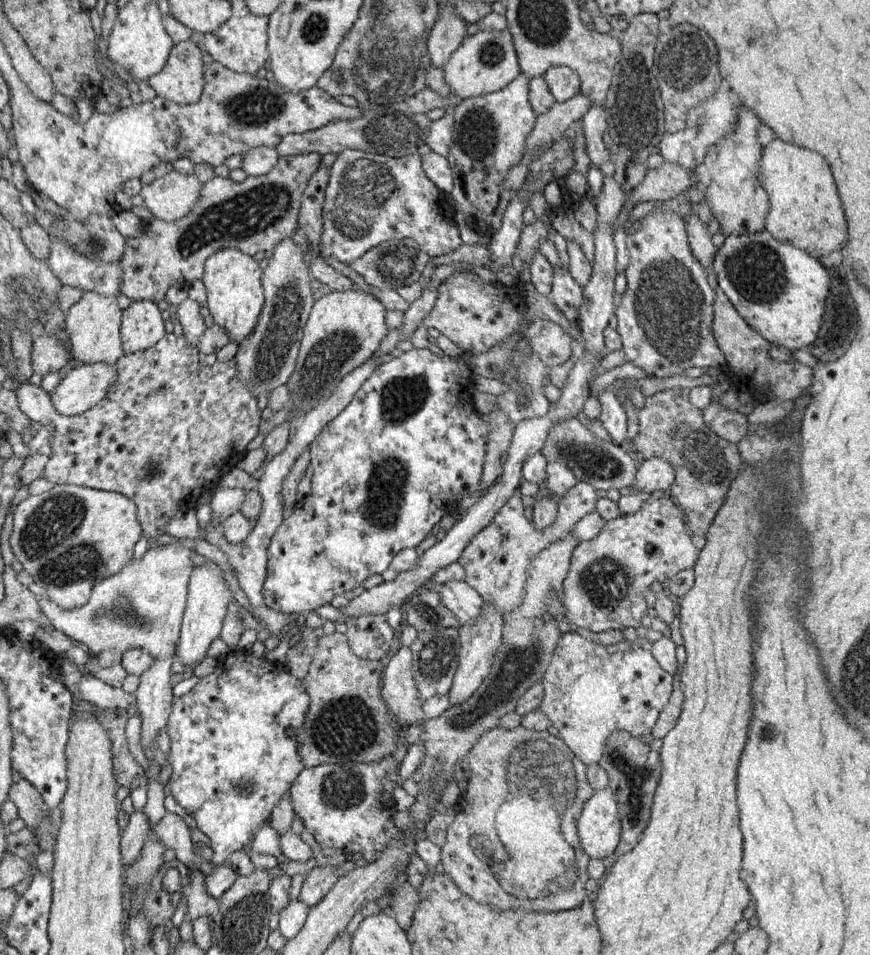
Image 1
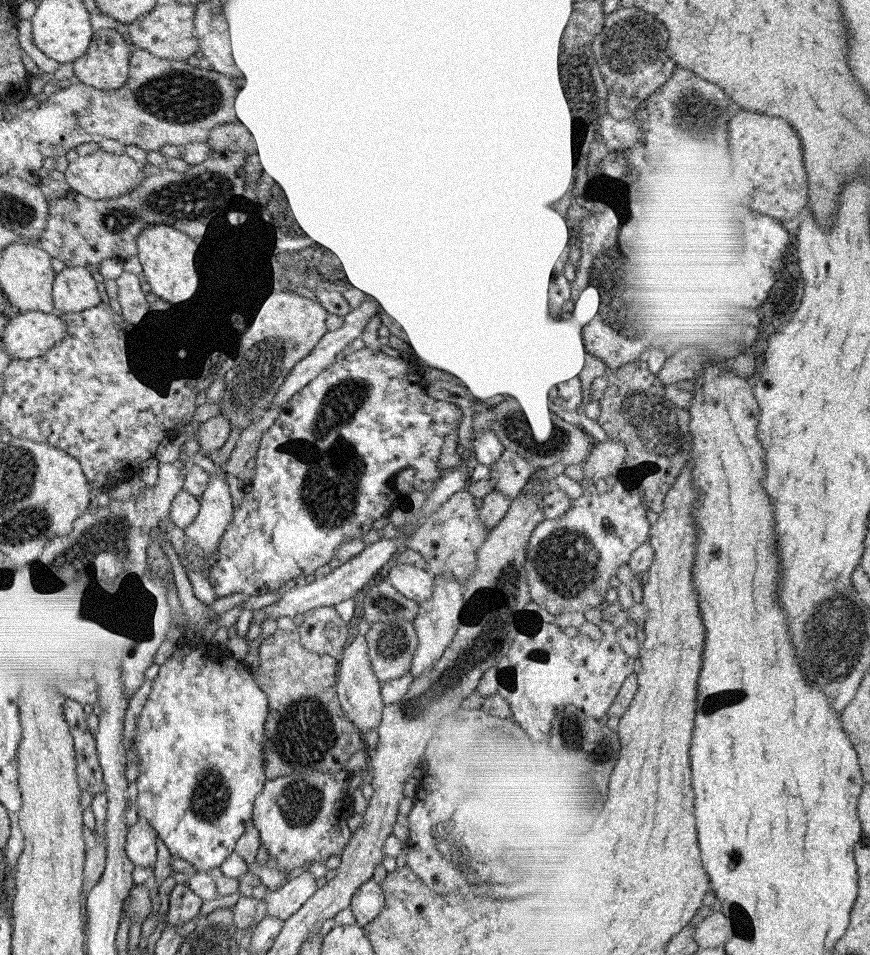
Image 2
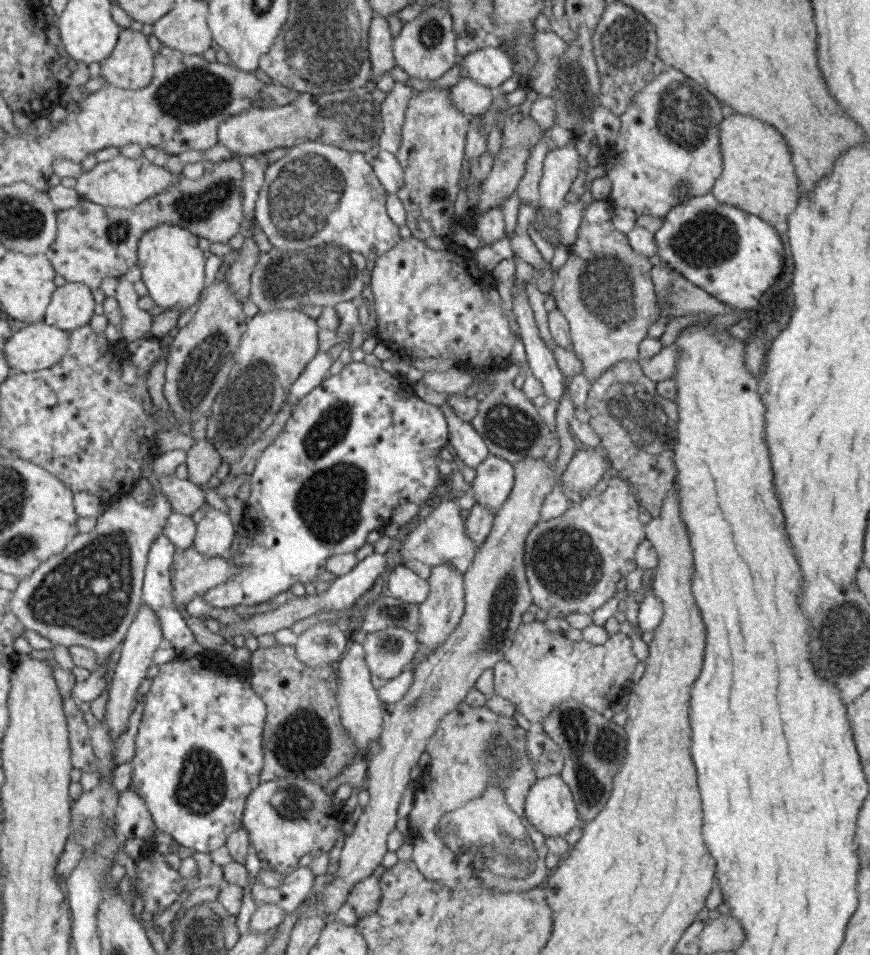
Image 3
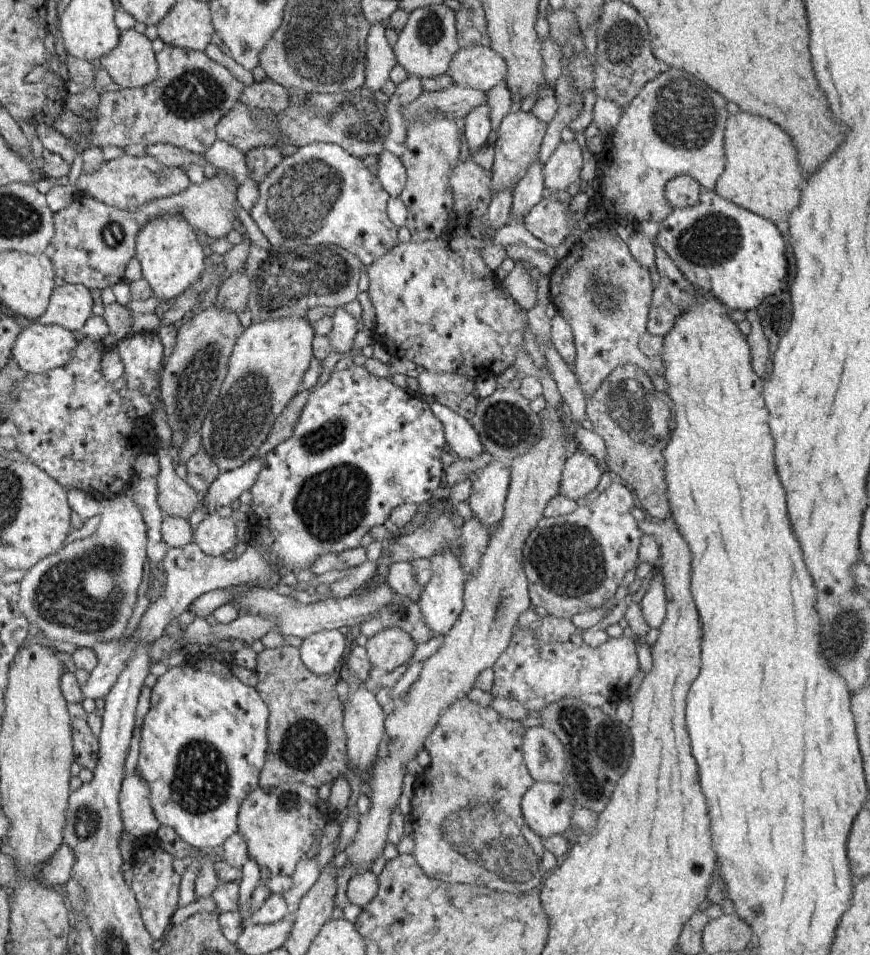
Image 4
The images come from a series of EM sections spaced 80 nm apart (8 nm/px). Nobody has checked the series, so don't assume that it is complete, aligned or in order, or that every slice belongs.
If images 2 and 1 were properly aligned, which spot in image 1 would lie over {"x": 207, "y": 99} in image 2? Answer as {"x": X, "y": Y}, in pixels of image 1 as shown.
{"x": 276, "y": 109}

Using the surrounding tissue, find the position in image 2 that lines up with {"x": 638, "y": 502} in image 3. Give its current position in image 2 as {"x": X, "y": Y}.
{"x": 643, "y": 502}

